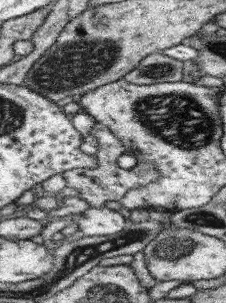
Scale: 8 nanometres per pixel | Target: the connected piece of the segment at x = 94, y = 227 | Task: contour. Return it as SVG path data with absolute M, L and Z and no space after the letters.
M91 208L79 215L78 229L85 236L116 235L126 228L125 217L113 209Z

